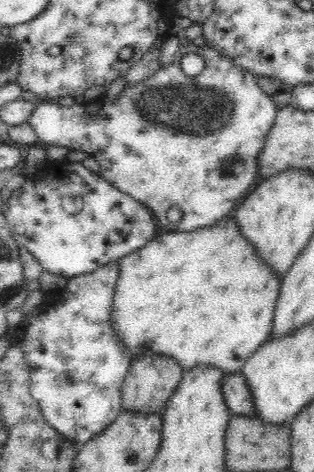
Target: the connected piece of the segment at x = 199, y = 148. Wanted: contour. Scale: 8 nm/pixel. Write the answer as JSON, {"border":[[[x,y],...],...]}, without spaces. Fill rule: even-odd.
{"border":[[[191,43],[183,45],[173,63],[161,67],[149,79],[132,86],[126,85],[117,101],[111,101],[103,95],[97,100],[71,107],[61,107],[57,101],[37,102],[28,122],[38,141],[81,150],[88,157],[93,157],[99,164],[98,175],[151,210],[163,227],[171,231],[190,232],[233,216],[237,205],[259,182],[257,155],[259,149],[263,149],[267,131],[271,129],[280,108],[259,87],[257,78],[252,72],[234,65],[230,58],[219,51]],[[190,53],[200,55],[206,63],[206,68],[198,77],[187,77],[180,67],[181,57]],[[211,157],[213,161],[223,161],[223,175],[195,175],[209,171]],[[171,208],[181,212],[181,220],[175,223],[167,220],[167,211]]]}

